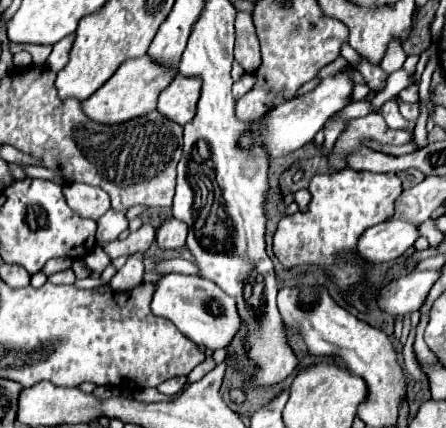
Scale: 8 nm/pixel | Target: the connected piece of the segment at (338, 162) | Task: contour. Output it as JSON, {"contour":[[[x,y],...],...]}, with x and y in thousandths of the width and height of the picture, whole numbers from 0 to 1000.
{"contour":[[[850,266],[796,276],[796,280],[787,280],[783,299],[769,308],[760,332],[751,336],[751,355],[742,360],[738,383],[756,397],[769,397],[774,393],[774,360],[783,360],[783,350],[791,350],[791,346],[809,346],[814,341],[809,332],[818,322],[841,322],[854,336],[886,336],[886,341],[913,336],[922,327],[922,318],[913,308],[877,304],[863,290],[859,271],[850,271]]]}

